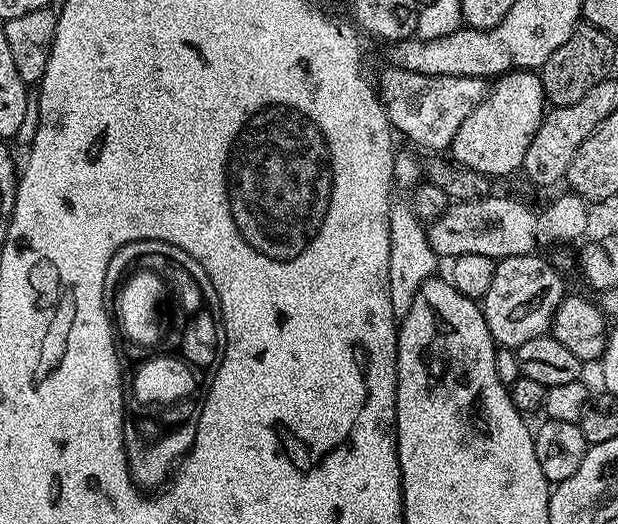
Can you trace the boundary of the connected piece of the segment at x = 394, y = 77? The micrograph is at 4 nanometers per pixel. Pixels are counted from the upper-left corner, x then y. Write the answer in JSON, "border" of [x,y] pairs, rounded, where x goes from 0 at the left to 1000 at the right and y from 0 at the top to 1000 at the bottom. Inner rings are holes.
{"border":[[[623,130],[612,153],[615,198],[628,212],[628,237],[642,256],[662,261],[668,279],[681,277],[696,288],[723,286],[731,275],[741,242],[773,204],[783,187],[786,155],[782,147],[736,147],[718,143],[676,143],[649,132]],[[673,275],[673,277],[672,277]]]}

